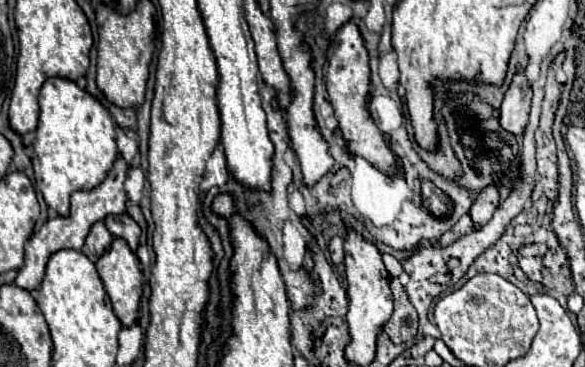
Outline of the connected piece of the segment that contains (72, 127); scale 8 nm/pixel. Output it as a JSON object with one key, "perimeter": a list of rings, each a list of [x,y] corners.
{"perimeter":[[[60,76],[48,78],[40,90],[40,122],[32,150],[36,184],[46,204],[66,216],[70,210],[70,194],[98,186],[112,168],[118,156],[116,122],[100,100],[78,88],[74,80]]]}

